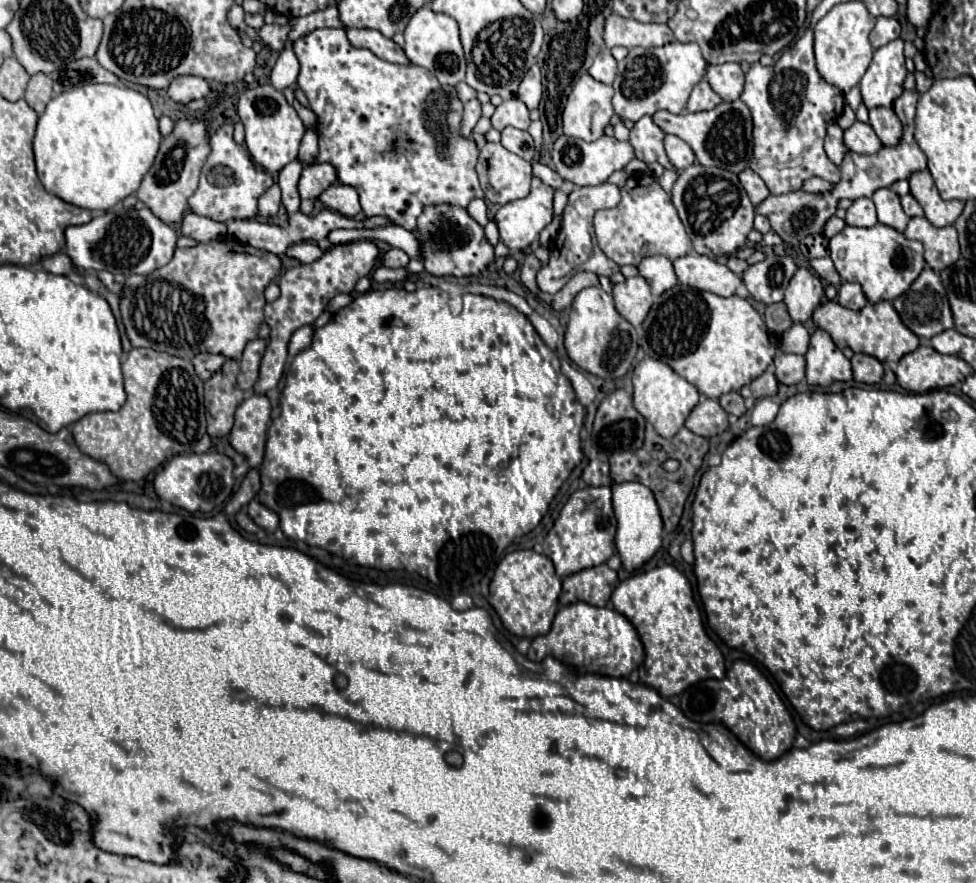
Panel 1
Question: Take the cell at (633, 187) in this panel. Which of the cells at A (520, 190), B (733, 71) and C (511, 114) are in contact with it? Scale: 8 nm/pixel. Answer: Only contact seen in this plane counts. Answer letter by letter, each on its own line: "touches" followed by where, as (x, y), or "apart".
A: apart
B: apart
C: apart

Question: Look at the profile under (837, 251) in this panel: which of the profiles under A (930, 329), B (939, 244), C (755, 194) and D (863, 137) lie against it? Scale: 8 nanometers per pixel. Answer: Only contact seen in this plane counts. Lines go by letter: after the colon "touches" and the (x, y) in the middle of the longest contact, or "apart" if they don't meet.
A: touches (909, 286)
B: touches (921, 245)
C: apart
D: apart

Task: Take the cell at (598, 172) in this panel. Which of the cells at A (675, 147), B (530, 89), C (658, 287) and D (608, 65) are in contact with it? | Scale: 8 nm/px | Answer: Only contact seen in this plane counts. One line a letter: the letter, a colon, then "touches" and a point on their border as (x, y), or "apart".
A: apart
B: apart
C: apart
D: apart

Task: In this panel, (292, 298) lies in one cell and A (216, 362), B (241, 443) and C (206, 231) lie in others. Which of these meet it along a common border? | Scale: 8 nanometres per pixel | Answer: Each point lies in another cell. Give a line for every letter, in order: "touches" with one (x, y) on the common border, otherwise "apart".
A: apart
B: touches (258, 393)
C: apart

